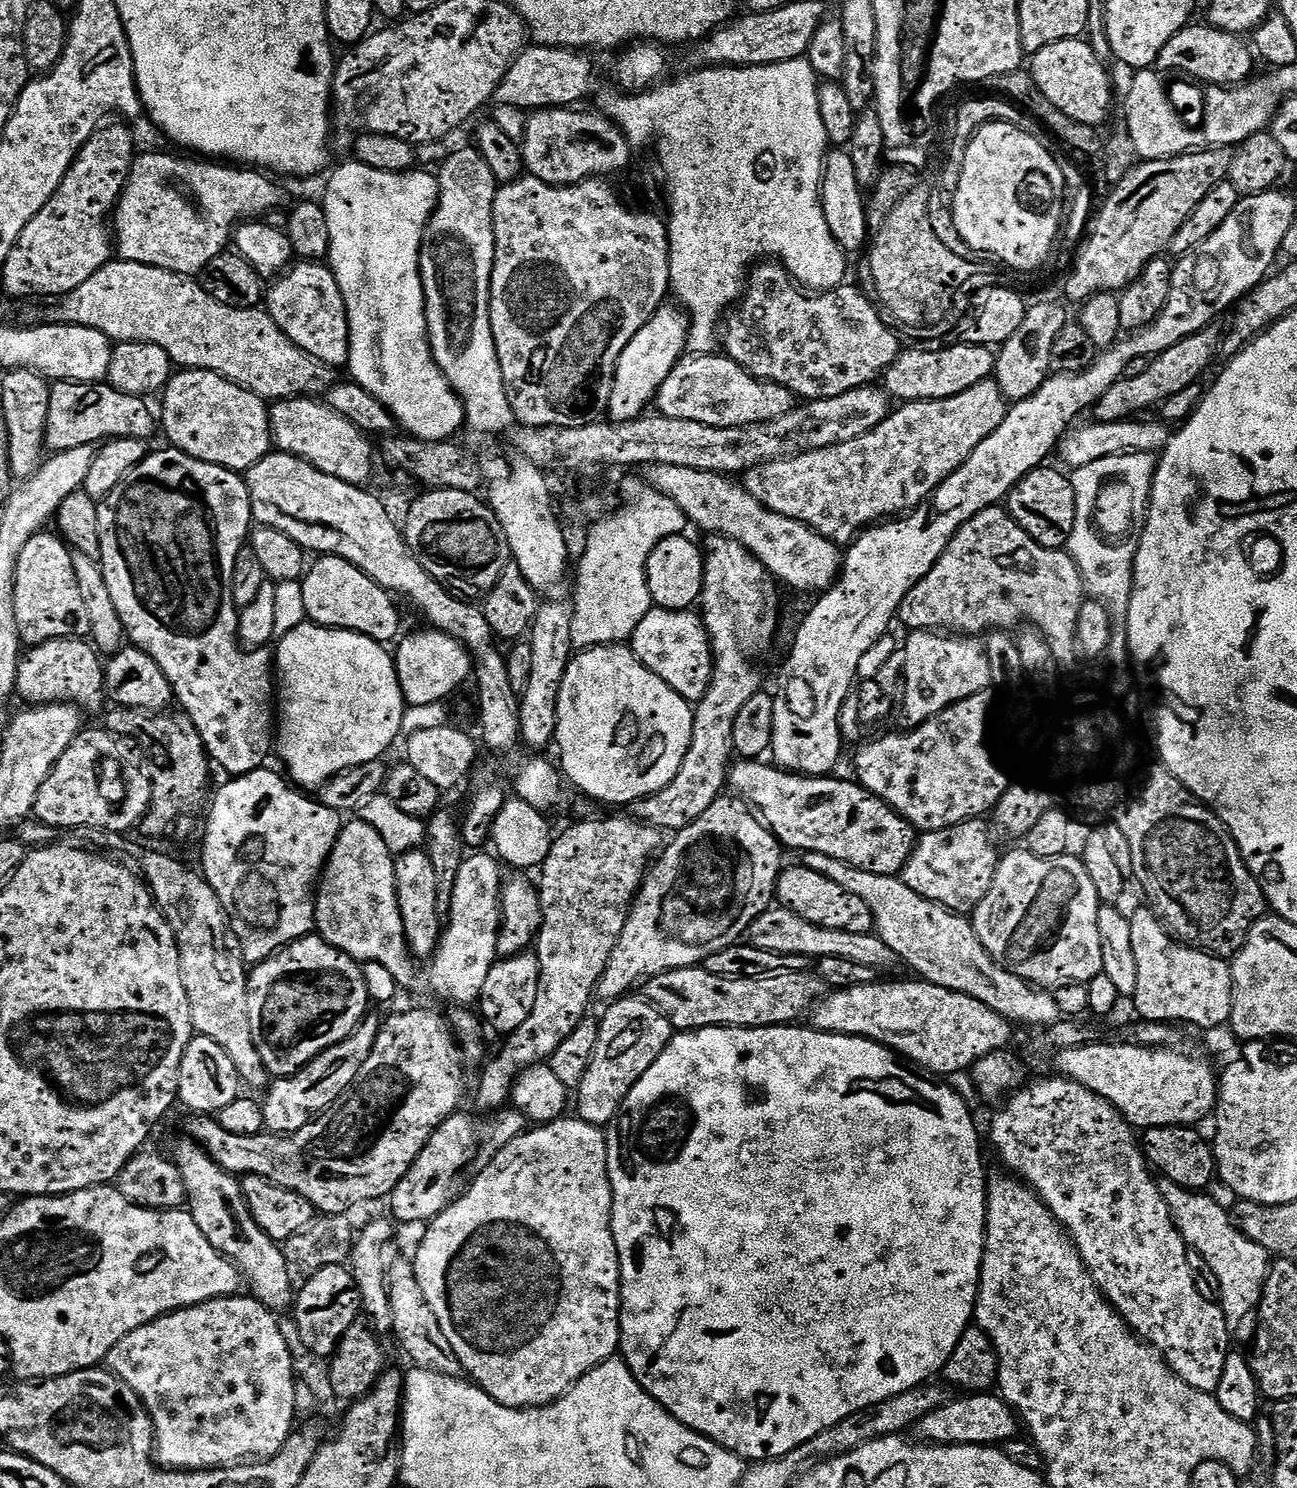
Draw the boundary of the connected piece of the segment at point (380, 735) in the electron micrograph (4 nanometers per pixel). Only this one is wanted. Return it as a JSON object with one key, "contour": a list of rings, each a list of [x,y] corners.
{"contour":[[[311,622],[299,624],[294,630],[290,630],[290,634],[279,637],[274,648],[274,712],[278,717],[274,724],[274,748],[277,753],[280,751],[280,760],[284,763],[285,768],[283,771],[287,773],[291,783],[297,789],[319,790],[328,780],[341,772],[381,759],[385,755],[383,752],[395,742],[396,736],[401,735],[400,727],[405,707],[404,695],[396,678],[396,663],[393,653],[385,645],[379,644],[377,640],[371,640],[368,636],[357,632],[348,632],[345,628],[321,628],[319,624]]]}

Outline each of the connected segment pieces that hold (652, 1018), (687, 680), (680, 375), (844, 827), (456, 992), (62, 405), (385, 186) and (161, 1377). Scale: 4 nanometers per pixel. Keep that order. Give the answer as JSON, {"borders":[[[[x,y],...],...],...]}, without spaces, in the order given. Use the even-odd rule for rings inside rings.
{"borders":[[[[621,998],[615,1002],[609,1003],[604,1012],[604,1016],[599,1017],[600,1033],[598,1034],[598,1046],[594,1046],[594,1058],[586,1070],[586,1078],[582,1078],[579,1088],[574,1092],[574,1108],[578,1111],[579,1119],[584,1120],[587,1124],[597,1126],[608,1126],[613,1123],[620,1115],[620,1108],[624,1105],[626,1094],[654,1066],[658,1054],[666,1050],[674,1035],[672,1021],[664,1015],[660,1009],[648,1003],[647,999],[632,1000],[633,998]]],[[[653,606],[638,622],[630,647],[632,652],[666,686],[670,686],[683,700],[695,702],[708,689],[712,674],[712,641],[704,628],[704,621],[695,611],[675,612]]],[[[685,354],[670,370],[670,378],[662,382],[654,401],[659,415],[686,422],[702,422],[706,426],[733,428],[770,422],[782,418],[797,407],[797,397],[790,390],[769,380],[751,376],[738,362],[723,354]]],[[[741,759],[736,763],[731,765],[727,778],[731,791],[755,809],[785,849],[793,848],[797,854],[826,854],[826,858],[846,862],[870,874],[903,873],[918,839],[917,829],[855,779],[835,780],[832,774],[802,776],[760,760]]],[[[484,854],[469,855],[458,870],[450,919],[428,968],[429,990],[444,1000],[453,1000],[451,1003],[456,1006],[472,1006],[479,1001],[486,974],[490,974],[498,959],[496,932],[500,928],[501,865],[491,855],[480,855]]],[[[56,382],[51,385],[46,448],[55,454],[74,450],[78,446],[99,445],[101,442],[133,436],[148,440],[151,432],[158,428],[158,420],[148,409],[149,401],[139,396],[122,394],[107,382],[94,384],[70,384]]],[[[359,162],[344,164],[328,180],[328,189],[324,192],[322,203],[326,214],[326,226],[330,226],[330,250],[327,263],[336,275],[338,286],[342,290],[342,298],[346,302],[346,314],[350,326],[350,354],[348,355],[347,371],[352,371],[351,379],[360,387],[366,389],[375,400],[392,413],[393,421],[400,424],[409,437],[418,440],[452,440],[455,432],[465,427],[464,405],[460,397],[448,384],[448,380],[440,373],[440,367],[434,362],[432,351],[428,345],[428,323],[424,313],[424,287],[420,277],[420,244],[424,241],[424,227],[428,225],[429,218],[435,210],[440,197],[440,181],[435,175],[428,172],[387,172],[386,170],[374,170],[370,166]]],[[[251,1294],[223,1296],[217,1300],[207,1300],[189,1308],[179,1308],[177,1312],[167,1312],[154,1322],[126,1334],[112,1349],[106,1361],[109,1372],[119,1380],[125,1380],[138,1394],[144,1409],[150,1414],[150,1425],[154,1433],[154,1456],[167,1469],[195,1470],[214,1469],[225,1465],[237,1465],[249,1458],[267,1458],[276,1454],[283,1447],[294,1431],[298,1411],[295,1406],[295,1388],[298,1383],[296,1372],[292,1369],[292,1352],[288,1349],[288,1340],[280,1329],[277,1313],[266,1307],[261,1300]]]]}

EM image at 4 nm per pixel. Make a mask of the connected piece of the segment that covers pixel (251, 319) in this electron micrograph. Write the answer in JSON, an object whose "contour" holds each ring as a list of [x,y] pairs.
{"contour":[[[119,258],[113,259],[106,266],[102,266],[102,270],[98,270],[98,274],[90,274],[90,278],[86,278],[86,282],[82,282],[82,286],[78,286],[73,292],[68,292],[62,299],[59,301],[60,304],[57,308],[52,308],[48,312],[48,316],[46,316],[47,323],[50,324],[77,324],[78,326],[86,326],[87,328],[93,328],[94,330],[98,330],[102,334],[106,334],[108,339],[113,342],[119,342],[121,344],[153,344],[154,346],[162,346],[162,350],[166,350],[166,354],[169,358],[171,358],[173,365],[179,366],[181,369],[187,370],[190,368],[201,368],[202,370],[206,370],[207,372],[213,372],[214,374],[218,374],[219,376],[224,376],[228,380],[233,380],[235,384],[241,384],[243,388],[249,388],[251,392],[254,394],[258,394],[262,397],[266,402],[279,402],[281,400],[291,400],[293,398],[304,398],[309,394],[316,394],[312,392],[320,392],[323,393],[325,390],[332,387],[333,384],[337,383],[338,376],[333,369],[329,368],[328,365],[322,363],[320,360],[315,360],[313,356],[308,356],[306,353],[301,350],[298,346],[294,346],[294,342],[290,342],[290,338],[286,338],[286,334],[283,330],[277,326],[274,322],[274,318],[271,314],[268,313],[263,307],[257,306],[254,308],[235,308],[234,306],[226,306],[222,302],[218,302],[214,298],[210,298],[210,294],[206,294],[206,290],[202,290],[202,286],[200,285],[199,279],[193,278],[191,276],[183,276],[182,274],[178,274],[177,272],[171,272],[170,270],[162,270],[161,268],[155,268],[154,266],[146,266],[145,264],[139,264],[138,262],[130,262],[129,260],[121,260]]]}

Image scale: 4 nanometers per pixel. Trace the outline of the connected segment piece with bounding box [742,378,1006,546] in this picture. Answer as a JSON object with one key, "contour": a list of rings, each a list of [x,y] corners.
{"contour":[[[989,378],[950,398],[901,403],[881,424],[874,426],[870,434],[862,434],[850,442],[797,452],[795,456],[785,456],[783,460],[765,460],[762,464],[755,464],[743,473],[742,485],[770,511],[798,519],[835,545],[847,546],[865,528],[899,517],[925,503],[937,486],[954,474],[954,470],[958,470],[966,458],[970,458],[978,442],[1002,426],[1005,411],[1006,401],[1002,390],[995,379]]]}

